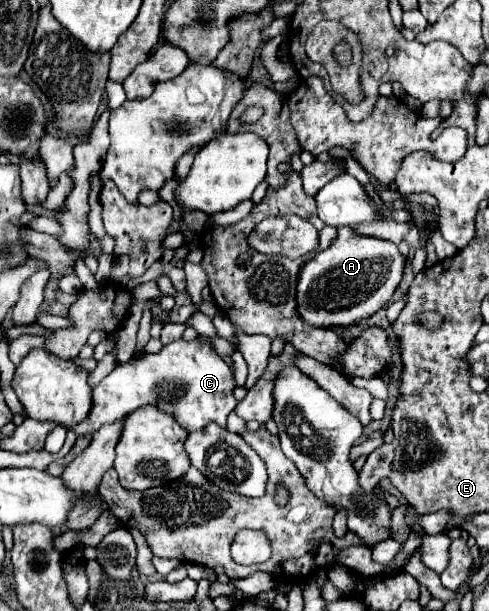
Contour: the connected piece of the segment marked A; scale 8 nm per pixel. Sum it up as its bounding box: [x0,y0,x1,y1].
[297,228,405,326]

